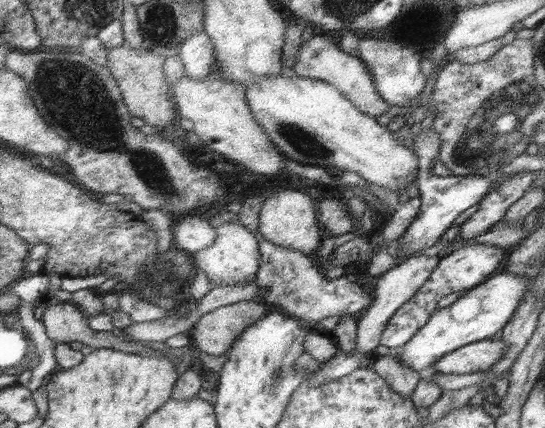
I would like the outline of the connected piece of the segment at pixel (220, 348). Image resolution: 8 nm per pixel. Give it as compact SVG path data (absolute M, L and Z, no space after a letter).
M258 299L240 301L228 306L221 306L199 318L197 325L189 332L193 336L194 349L211 356L220 357L227 354L253 323L268 314L268 304Z

